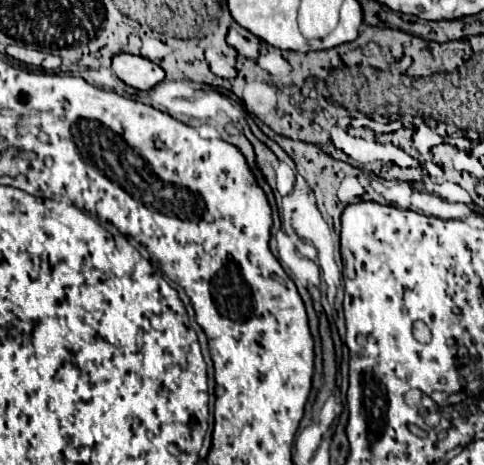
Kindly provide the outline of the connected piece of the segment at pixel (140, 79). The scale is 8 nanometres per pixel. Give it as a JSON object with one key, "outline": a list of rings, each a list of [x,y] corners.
{"outline":[[[119,53],[113,57],[113,71],[121,81],[141,91],[155,87],[165,77],[159,65],[155,65],[145,57],[129,55],[129,53]]]}

